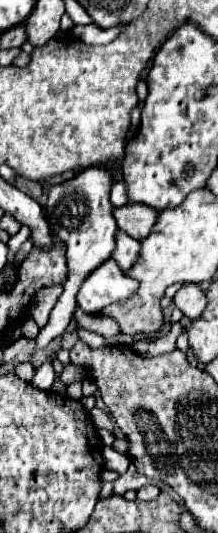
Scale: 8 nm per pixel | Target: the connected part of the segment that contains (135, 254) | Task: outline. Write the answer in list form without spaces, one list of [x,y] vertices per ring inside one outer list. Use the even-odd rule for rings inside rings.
[[[118,231],[116,233],[116,251],[112,253],[112,259],[124,269],[132,269],[132,263],[136,263],[136,259],[140,257],[140,243],[136,239],[132,239],[130,235]]]

